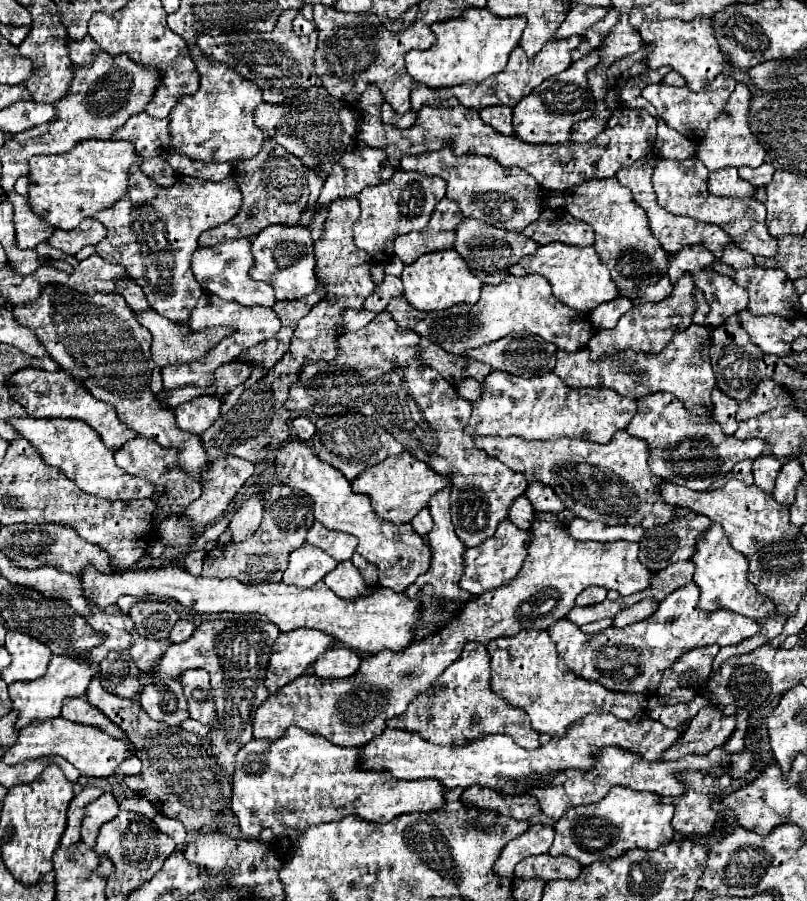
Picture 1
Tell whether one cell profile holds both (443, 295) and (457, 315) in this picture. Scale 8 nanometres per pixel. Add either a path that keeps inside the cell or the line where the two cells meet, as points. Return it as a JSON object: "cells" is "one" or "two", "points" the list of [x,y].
{"cells":"two","points":[[403,296],[416,310],[435,312],[450,309],[458,304],[475,304],[480,299],[483,284]]}

